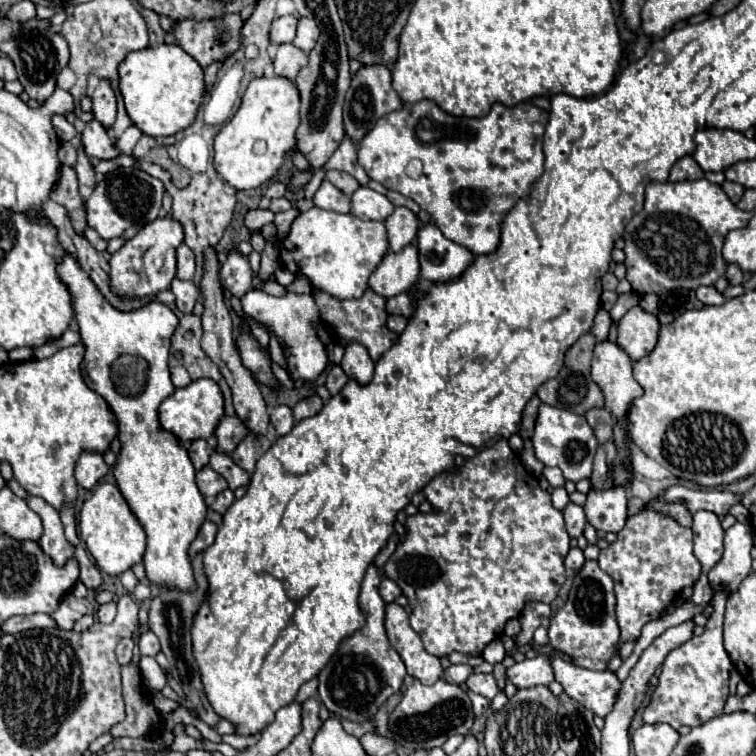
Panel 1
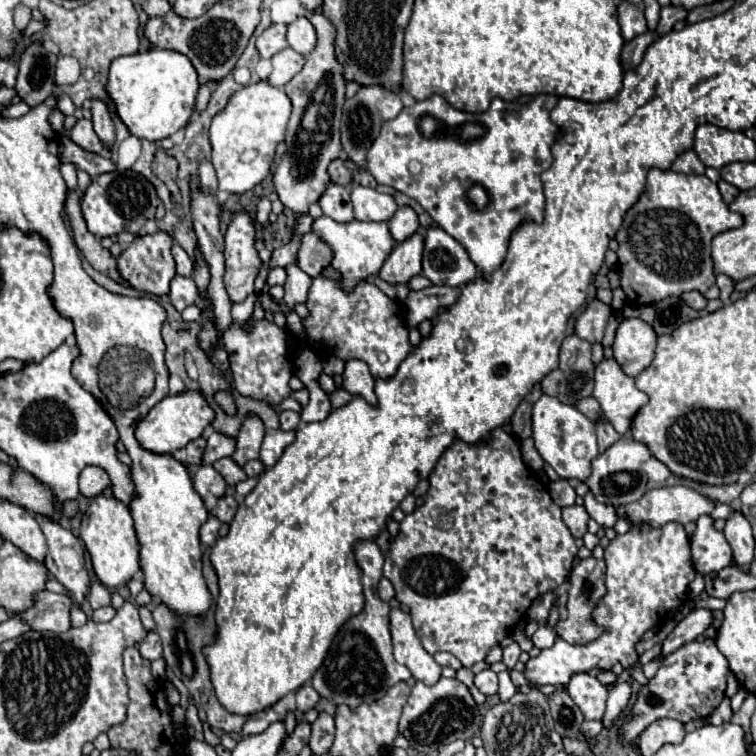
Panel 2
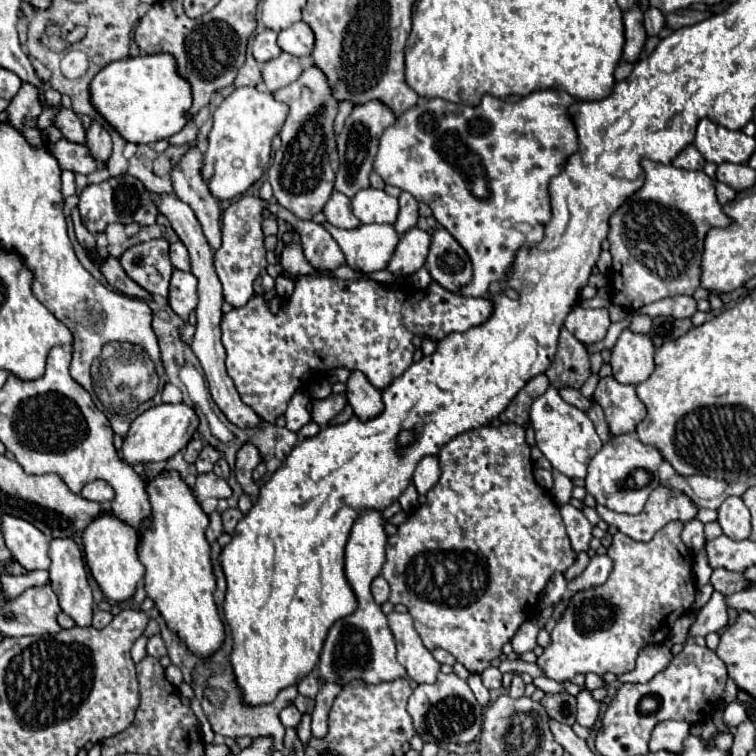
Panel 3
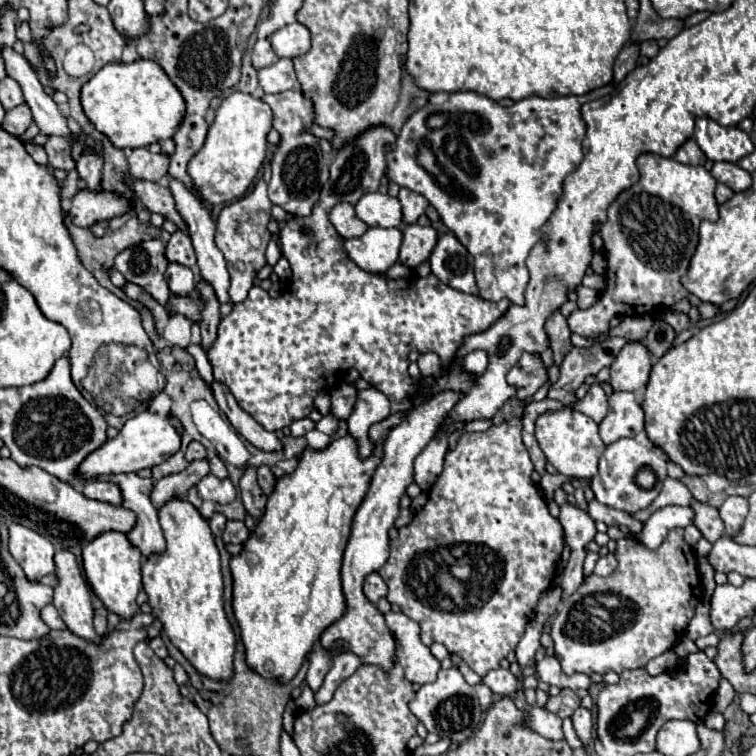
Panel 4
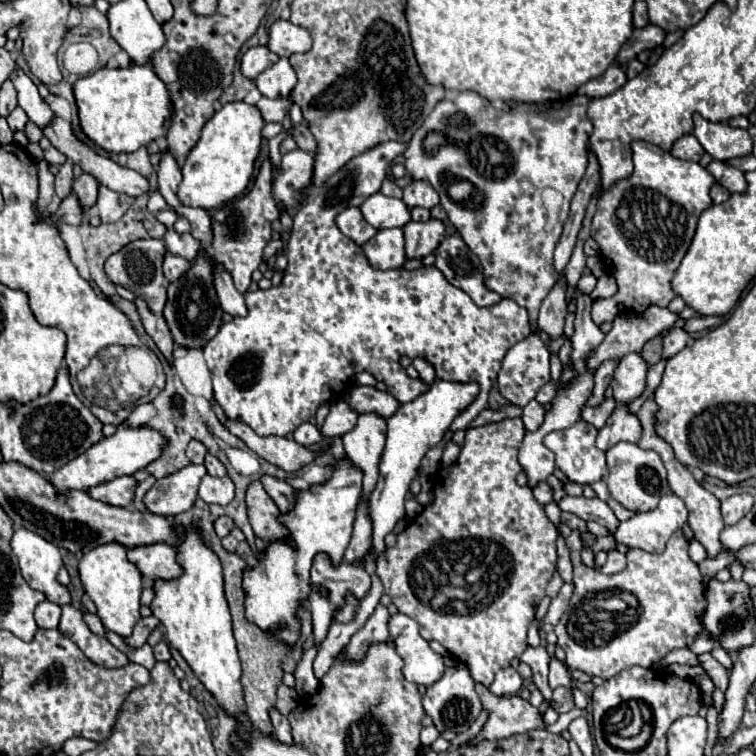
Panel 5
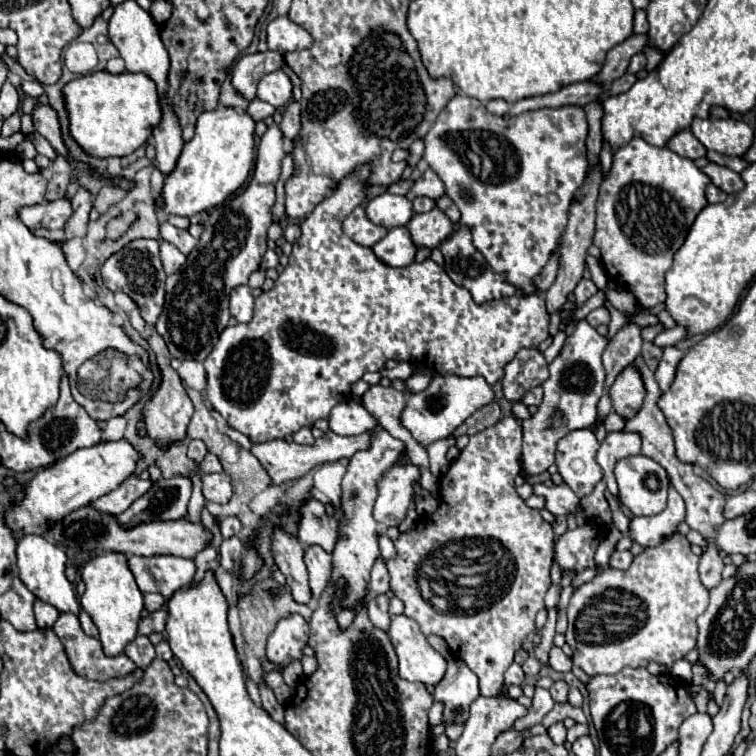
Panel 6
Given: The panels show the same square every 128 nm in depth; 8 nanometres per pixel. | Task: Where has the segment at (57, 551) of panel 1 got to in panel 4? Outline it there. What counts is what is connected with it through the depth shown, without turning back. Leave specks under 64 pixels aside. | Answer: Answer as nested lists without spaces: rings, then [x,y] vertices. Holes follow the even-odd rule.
[[[60,550],[56,552],[54,560],[58,574],[58,586],[54,588],[56,610],[74,636],[100,644],[102,636],[96,634],[92,628],[94,610],[90,602],[90,590],[82,578],[76,556],[70,550]]]

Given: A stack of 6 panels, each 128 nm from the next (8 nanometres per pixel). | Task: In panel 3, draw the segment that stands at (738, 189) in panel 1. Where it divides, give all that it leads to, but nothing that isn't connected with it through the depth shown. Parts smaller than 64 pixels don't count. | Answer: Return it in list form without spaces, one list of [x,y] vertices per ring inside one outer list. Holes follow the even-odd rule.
[[[716,182],[716,196],[718,196],[720,204],[726,204],[726,202],[730,202],[736,196],[736,192],[730,186],[726,186],[722,182]]]

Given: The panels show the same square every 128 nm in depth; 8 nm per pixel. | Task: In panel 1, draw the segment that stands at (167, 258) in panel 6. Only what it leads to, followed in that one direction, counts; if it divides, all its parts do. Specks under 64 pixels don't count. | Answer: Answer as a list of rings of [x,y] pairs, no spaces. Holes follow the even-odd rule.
[[[174,278],[170,290],[176,296],[176,308],[180,312],[190,314],[192,308],[194,308],[194,304],[196,304],[196,300],[198,300],[198,296],[200,296],[200,290],[194,286],[194,282],[184,282],[184,280]]]

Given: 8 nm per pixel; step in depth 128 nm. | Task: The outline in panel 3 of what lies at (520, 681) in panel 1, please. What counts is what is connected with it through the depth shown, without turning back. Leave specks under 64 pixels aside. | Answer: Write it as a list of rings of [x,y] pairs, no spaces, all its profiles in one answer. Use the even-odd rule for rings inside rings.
[[[678,520],[668,522],[664,528],[656,532],[656,536],[650,542],[636,542],[624,536],[622,532],[616,532],[613,535],[607,555],[614,560],[614,568],[608,580],[600,586],[576,592],[570,598],[566,610],[562,612],[560,620],[556,622],[550,634],[552,644],[538,658],[538,666],[546,672],[548,678],[556,682],[568,682],[576,674],[588,674],[588,672],[594,672],[594,674],[614,672],[616,676],[626,674],[634,670],[636,658],[646,646],[662,644],[670,636],[672,622],[690,610],[690,606],[694,604],[694,596],[696,596],[696,582],[692,576],[694,554],[688,546],[684,554],[684,542],[680,540],[682,528],[684,524]]]

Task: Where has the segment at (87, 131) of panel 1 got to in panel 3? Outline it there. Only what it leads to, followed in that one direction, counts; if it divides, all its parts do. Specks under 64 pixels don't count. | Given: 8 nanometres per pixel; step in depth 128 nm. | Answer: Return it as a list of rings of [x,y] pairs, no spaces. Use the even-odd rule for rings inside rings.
[[[60,106],[58,112],[54,114],[52,124],[54,124],[54,126],[62,132],[62,136],[68,138],[70,142],[78,142],[78,144],[84,144],[84,142],[86,142],[86,130],[82,128],[80,118],[78,118],[70,108]]]

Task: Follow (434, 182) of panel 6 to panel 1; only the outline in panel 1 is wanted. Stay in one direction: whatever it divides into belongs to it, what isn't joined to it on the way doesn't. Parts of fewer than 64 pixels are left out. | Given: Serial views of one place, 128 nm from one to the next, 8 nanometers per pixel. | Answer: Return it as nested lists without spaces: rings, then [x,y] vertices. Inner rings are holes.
[[[400,206],[392,212],[392,216],[386,218],[386,230],[388,230],[388,240],[390,240],[390,250],[398,252],[400,248],[408,246],[414,236],[418,234],[418,218],[412,210]]]

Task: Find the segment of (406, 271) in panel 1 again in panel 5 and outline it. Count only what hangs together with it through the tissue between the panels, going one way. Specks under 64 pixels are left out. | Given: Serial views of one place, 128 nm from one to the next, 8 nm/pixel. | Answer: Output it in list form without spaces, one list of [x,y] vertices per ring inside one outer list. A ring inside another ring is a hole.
[[[430,218],[426,222],[410,220],[402,230],[406,238],[406,256],[408,258],[424,258],[432,254],[438,248],[446,232],[444,224],[436,218]]]

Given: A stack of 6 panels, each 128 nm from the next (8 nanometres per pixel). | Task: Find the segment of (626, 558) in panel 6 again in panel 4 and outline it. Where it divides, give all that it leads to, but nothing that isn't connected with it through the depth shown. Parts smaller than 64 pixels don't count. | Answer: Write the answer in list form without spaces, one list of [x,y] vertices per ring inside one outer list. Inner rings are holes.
[[[614,554],[602,556],[602,558],[596,562],[594,574],[598,574],[598,576],[608,576],[608,574],[612,574],[612,572],[616,570],[616,566],[618,566],[618,560],[616,560]]]

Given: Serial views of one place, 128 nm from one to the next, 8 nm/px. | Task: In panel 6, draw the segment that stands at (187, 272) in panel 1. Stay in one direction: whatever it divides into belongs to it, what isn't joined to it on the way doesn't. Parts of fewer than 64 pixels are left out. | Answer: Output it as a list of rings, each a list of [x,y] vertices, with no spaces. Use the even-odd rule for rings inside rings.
[[[164,222],[160,226],[160,236],[162,236],[162,240],[174,244],[182,254],[188,254],[198,244],[198,240],[192,238],[188,230],[180,230],[180,228],[172,226],[170,222]]]

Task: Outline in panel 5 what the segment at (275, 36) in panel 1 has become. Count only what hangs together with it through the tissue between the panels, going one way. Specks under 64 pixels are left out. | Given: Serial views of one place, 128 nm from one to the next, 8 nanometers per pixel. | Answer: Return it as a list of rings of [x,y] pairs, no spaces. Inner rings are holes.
[[[256,46],[250,48],[240,62],[240,72],[248,78],[248,80],[256,80],[256,76],[260,72],[264,72],[266,68],[270,68],[272,64],[276,64],[278,56],[274,52],[270,52],[266,46]]]

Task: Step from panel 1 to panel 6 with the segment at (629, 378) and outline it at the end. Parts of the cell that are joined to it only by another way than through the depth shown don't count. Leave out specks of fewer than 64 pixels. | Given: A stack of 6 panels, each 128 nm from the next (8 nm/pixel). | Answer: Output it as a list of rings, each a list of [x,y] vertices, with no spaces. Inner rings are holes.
[[[610,432],[606,436],[606,440],[600,444],[598,450],[598,464],[604,470],[604,478],[608,482],[608,490],[616,496],[618,494],[618,486],[614,480],[614,466],[618,460],[628,458],[628,456],[636,456],[640,454],[640,436],[632,434],[632,432]]]

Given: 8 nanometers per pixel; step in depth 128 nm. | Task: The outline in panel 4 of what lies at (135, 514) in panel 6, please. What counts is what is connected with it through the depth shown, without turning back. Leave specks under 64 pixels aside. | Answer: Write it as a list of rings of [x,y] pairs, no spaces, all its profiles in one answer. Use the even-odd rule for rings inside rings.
[[[198,460],[198,462],[190,462],[188,468],[182,470],[182,472],[178,472],[178,474],[170,474],[166,478],[160,478],[154,484],[154,490],[150,494],[152,504],[156,508],[162,508],[174,496],[180,498],[180,500],[184,500],[188,496],[188,490],[194,488],[208,472],[210,472],[208,460]]]

